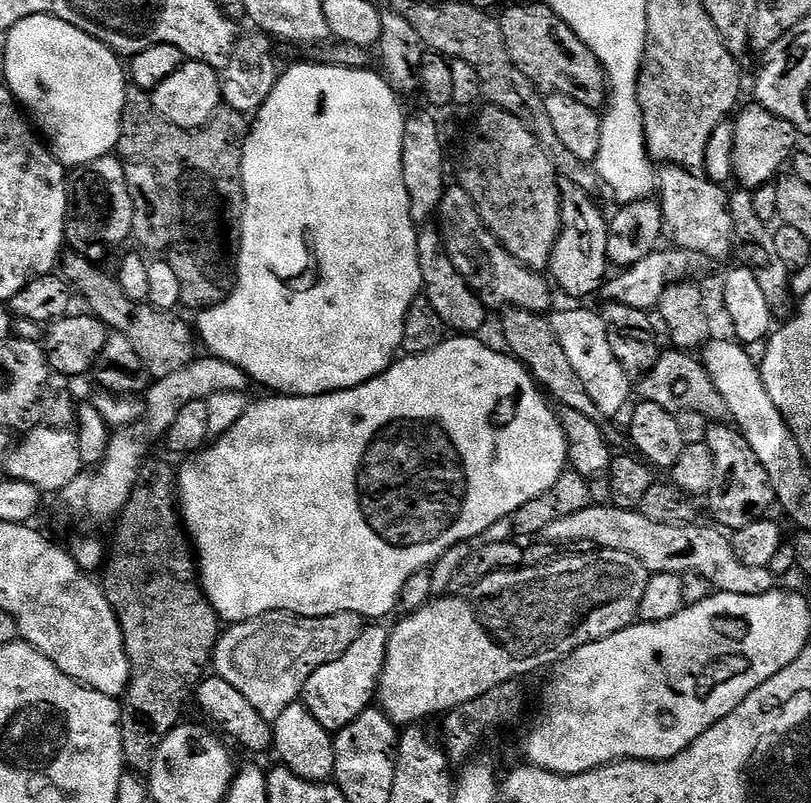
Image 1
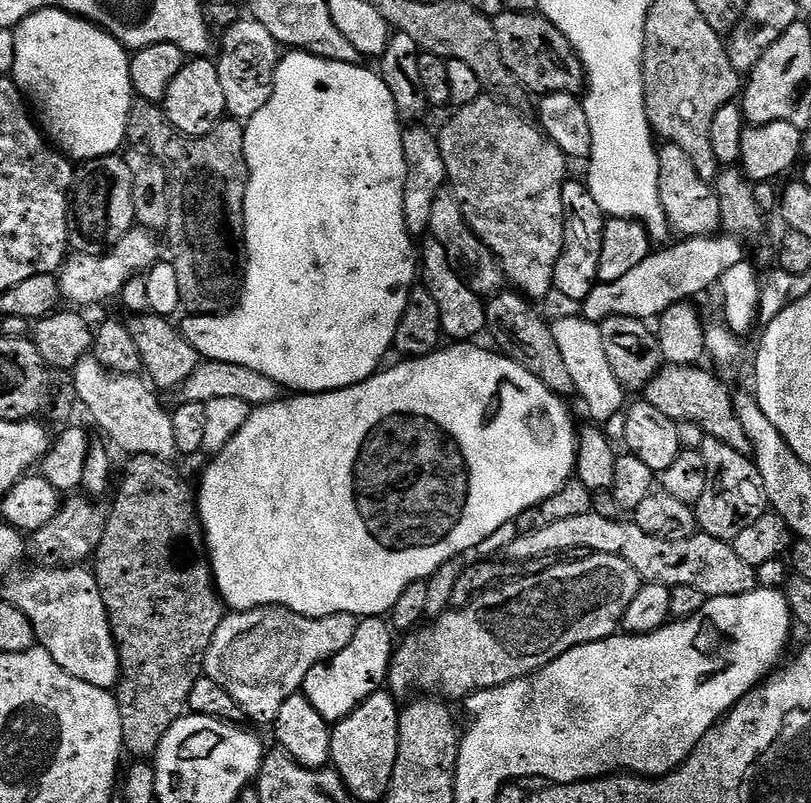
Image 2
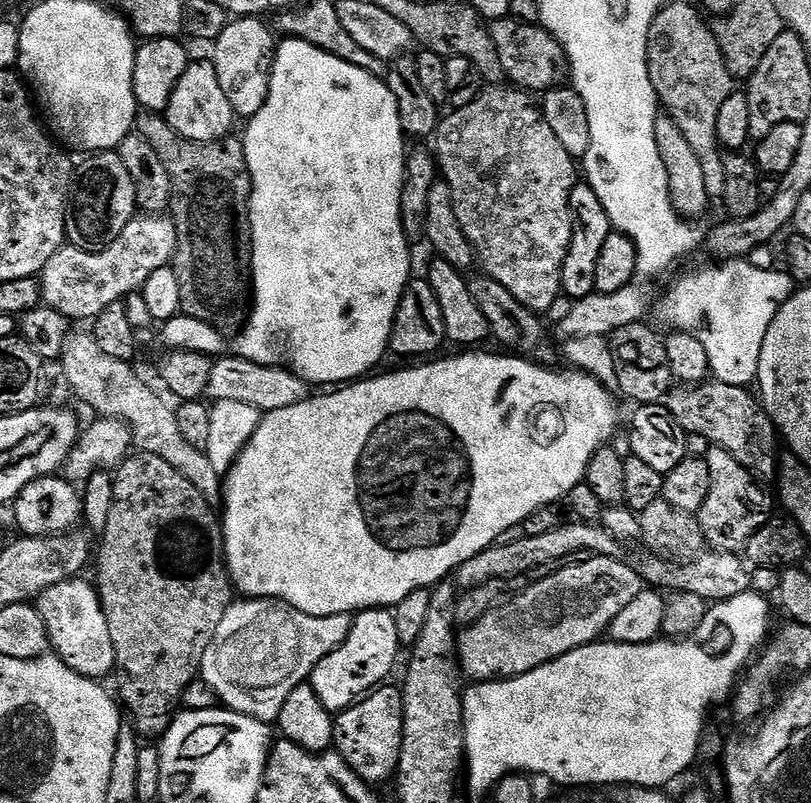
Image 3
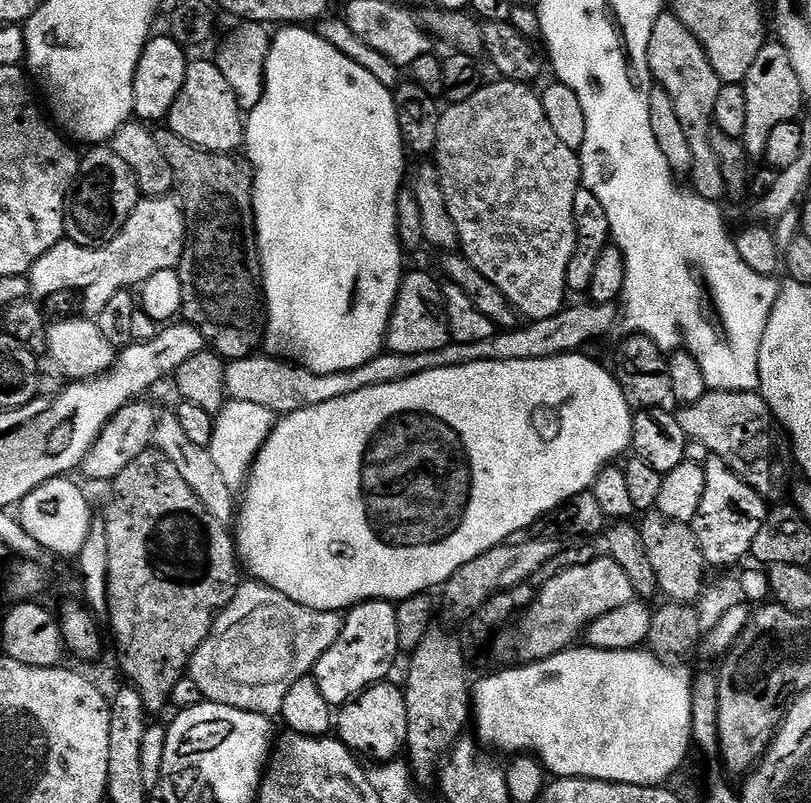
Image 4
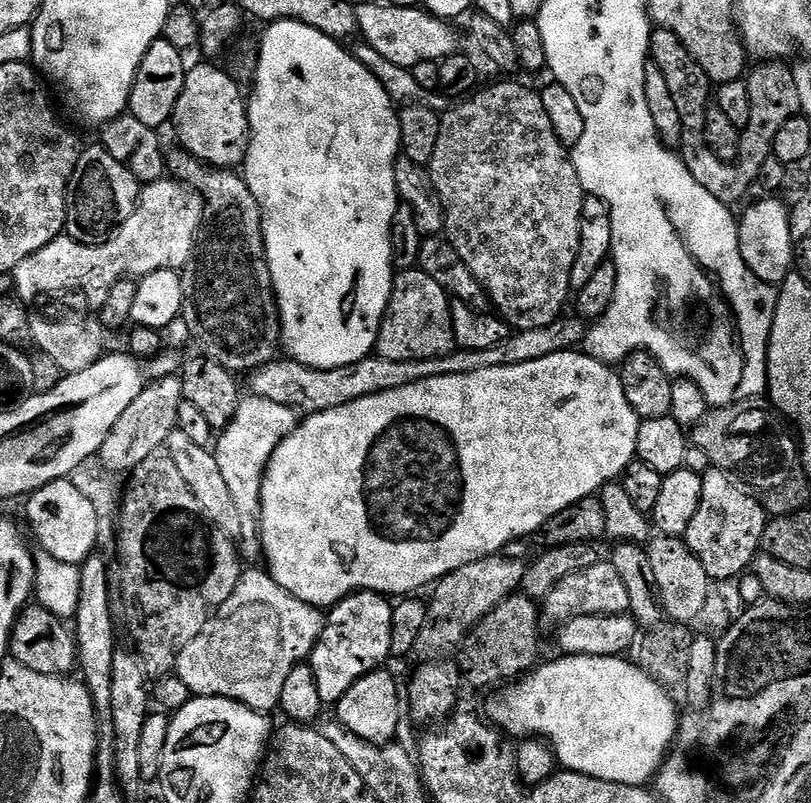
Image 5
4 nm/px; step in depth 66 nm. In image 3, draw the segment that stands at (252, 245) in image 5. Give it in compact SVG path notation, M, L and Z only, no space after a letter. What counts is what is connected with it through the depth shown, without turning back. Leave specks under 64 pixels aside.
M141 111L137 115L134 125L135 131L142 138L146 138L146 142L150 142L150 146L154 146L154 151L158 154L158 158L162 158L162 166L166 166L166 174L170 174L170 182L175 189L174 196L177 201L185 200L186 203L181 208L173 207L170 212L170 219L176 226L176 253L172 255L172 263L170 265L176 271L178 278L178 294L180 295L180 312L185 316L201 320L207 324L211 324L217 330L233 330L239 329L245 323L246 313L250 308L250 289L252 287L252 227L250 226L250 198L252 197L252 175L248 169L246 162L246 154L244 153L244 141L240 138L228 138L223 142L214 144L199 144L198 142L190 142L186 138L179 136L174 129L170 127L167 119L163 115Z

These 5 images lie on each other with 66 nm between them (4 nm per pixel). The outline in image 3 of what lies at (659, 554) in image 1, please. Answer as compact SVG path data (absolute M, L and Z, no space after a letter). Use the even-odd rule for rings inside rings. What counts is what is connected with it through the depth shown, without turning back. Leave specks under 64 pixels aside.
M599 523L595 524L571 524L562 526L558 530L550 530L550 534L538 534L537 536L521 535L520 540L508 540L497 542L492 547L474 554L466 563L461 564L454 573L454 579L461 589L467 590L482 586L487 580L511 581L512 576L524 576L543 564L555 565L557 562L567 561L584 554L592 556L616 556L618 543L606 529ZM508 540L508 541L507 541ZM505 543L505 544L504 544ZM704 550L701 556L693 558L689 564L684 564L681 568L675 568L671 559L661 555L653 555L652 552L641 551L641 556L634 560L641 580L645 585L657 590L675 590L678 592L689 592L698 594L698 597L707 602L719 602L729 600L738 594L749 591L750 588L750 568L747 563L737 553L717 552L715 550ZM577 555L577 556L576 556ZM568 556L568 557L567 557ZM555 560L560 560L556 561Z

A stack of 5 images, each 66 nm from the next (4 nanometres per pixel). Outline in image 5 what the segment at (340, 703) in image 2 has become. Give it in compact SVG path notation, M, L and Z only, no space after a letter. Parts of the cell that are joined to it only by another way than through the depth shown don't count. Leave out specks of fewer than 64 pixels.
M354 592L346 599L333 604L327 613L324 629L320 635L320 641L314 646L310 657L310 663L314 670L314 678L318 682L318 694L322 694L325 705L335 705L337 700L358 682L367 672L375 672L381 667L384 659L392 656L390 646L390 626L392 625L392 604L389 597L379 592Z

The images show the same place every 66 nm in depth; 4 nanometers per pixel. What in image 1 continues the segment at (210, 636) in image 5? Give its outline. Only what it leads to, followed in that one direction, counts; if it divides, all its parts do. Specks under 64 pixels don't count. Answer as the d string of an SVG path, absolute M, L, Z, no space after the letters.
M289 612L262 614L225 627L216 641L211 663L215 675L226 678L262 718L271 722L286 706L301 699L306 678L310 678L318 666L346 654L365 627L365 617L349 612L329 616L295 616Z

